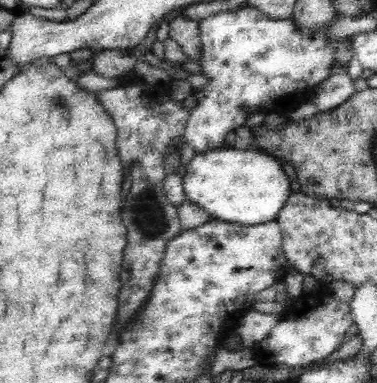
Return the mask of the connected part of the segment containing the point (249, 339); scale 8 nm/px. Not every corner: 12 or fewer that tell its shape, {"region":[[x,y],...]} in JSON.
{"region":[[256,310],[234,326],[243,348],[264,341],[279,318]]}

